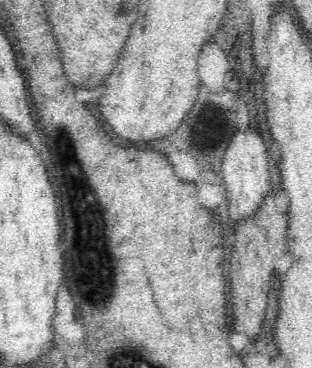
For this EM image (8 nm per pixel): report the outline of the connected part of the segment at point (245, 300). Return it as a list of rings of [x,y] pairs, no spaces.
[[[270,193],[264,198],[263,204],[257,212],[247,220],[235,227],[236,243],[231,253],[231,266],[227,269],[227,275],[231,284],[232,309],[234,333],[244,333],[249,341],[258,341],[260,331],[264,331],[264,323],[273,309],[274,298],[270,291],[270,285],[275,279],[274,265],[286,252],[287,224],[286,214],[276,210],[274,195]]]

